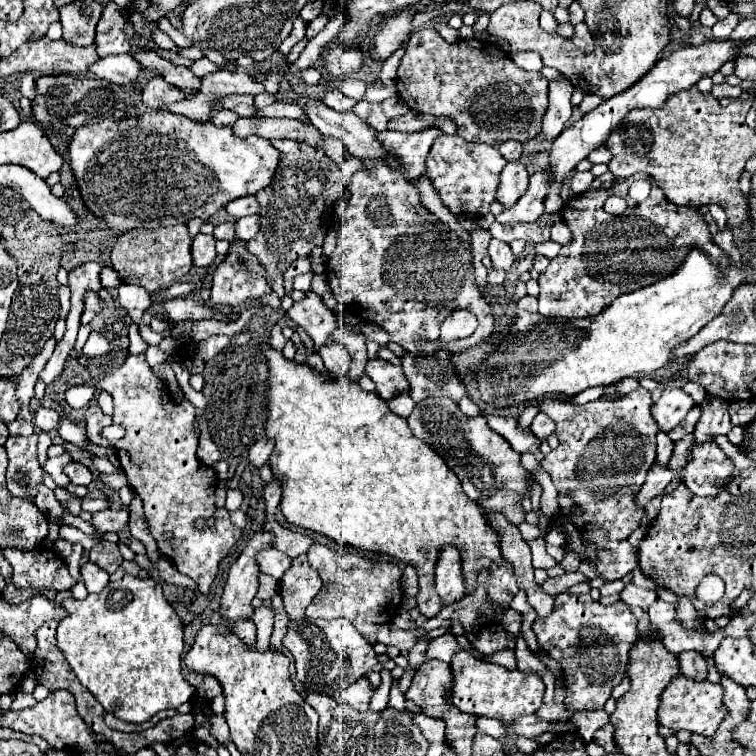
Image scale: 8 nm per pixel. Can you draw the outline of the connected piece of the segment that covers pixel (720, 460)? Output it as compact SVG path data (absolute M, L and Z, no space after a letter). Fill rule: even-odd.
M715 445L693 447L693 459L685 467L685 485L699 497L715 497L737 475L731 459Z

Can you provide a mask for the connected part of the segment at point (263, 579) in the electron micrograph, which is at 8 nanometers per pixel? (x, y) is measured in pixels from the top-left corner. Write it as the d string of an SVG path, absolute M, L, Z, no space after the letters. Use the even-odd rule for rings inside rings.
M263 573L259 574L258 579L259 587L257 591L257 597L259 597L261 601L271 599L271 597L277 593L278 580Z

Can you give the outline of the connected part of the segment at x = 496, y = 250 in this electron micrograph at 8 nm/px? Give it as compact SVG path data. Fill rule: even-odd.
M491 239L489 243L489 257L493 261L493 267L503 269L503 271L509 271L511 265L515 263L515 255L511 253L511 247L497 239Z

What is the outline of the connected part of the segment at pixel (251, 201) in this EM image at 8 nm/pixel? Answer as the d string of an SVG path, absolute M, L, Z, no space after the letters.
M251 195L251 197L243 197L243 199L235 199L235 201L227 203L225 211L233 219L239 219L239 217L247 217L247 215L257 215L259 205L257 205L257 199Z

